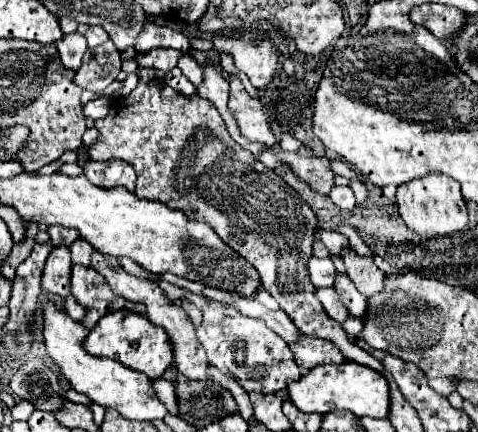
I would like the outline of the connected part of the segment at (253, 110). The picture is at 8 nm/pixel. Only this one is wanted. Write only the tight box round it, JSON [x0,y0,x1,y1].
[228,77,278,149]

